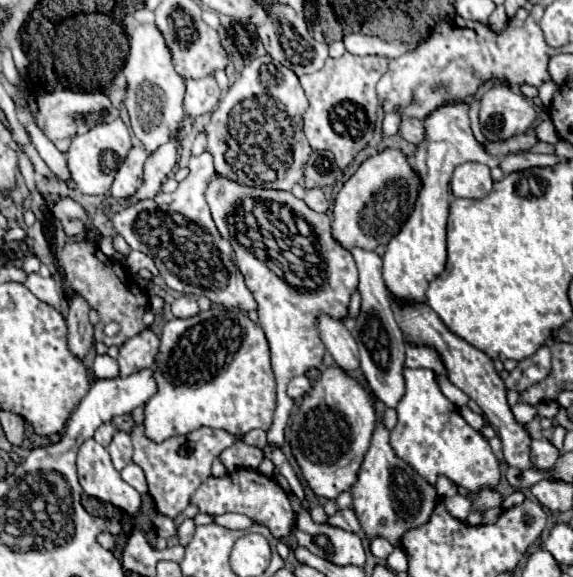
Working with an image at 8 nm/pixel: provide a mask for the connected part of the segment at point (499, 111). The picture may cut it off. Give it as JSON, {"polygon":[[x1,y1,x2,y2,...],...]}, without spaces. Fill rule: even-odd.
{"polygon":[[492,87,480,99,480,127,488,141,506,141,518,133,524,133,536,121,536,109,530,99,516,95,508,87]]}

